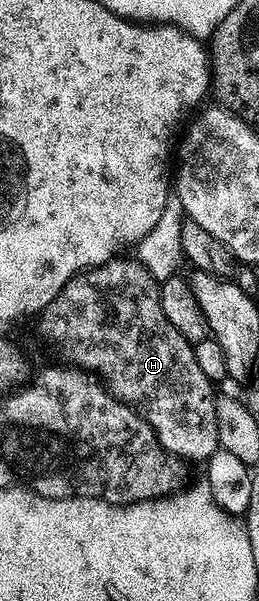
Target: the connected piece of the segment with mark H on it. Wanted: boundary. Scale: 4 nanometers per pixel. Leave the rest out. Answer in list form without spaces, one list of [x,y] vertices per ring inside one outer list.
[[[114,258],[107,261],[106,264],[97,264],[95,267],[87,268],[71,277],[63,286],[63,290],[59,290],[57,297],[39,313],[39,319],[36,321],[36,323],[38,322],[37,328],[41,331],[42,338],[65,359],[62,361],[66,365],[85,369],[86,372],[96,376],[116,400],[122,400],[130,408],[136,408],[144,416],[145,421],[151,425],[153,433],[157,436],[158,442],[165,448],[166,453],[173,455],[174,452],[175,455],[182,456],[185,460],[208,461],[210,454],[216,452],[219,447],[217,443],[217,401],[215,391],[213,392],[214,381],[209,380],[207,374],[203,374],[203,369],[199,366],[199,358],[195,356],[194,345],[169,321],[167,314],[163,312],[159,281],[141,264],[140,260],[136,258],[125,259]]]

